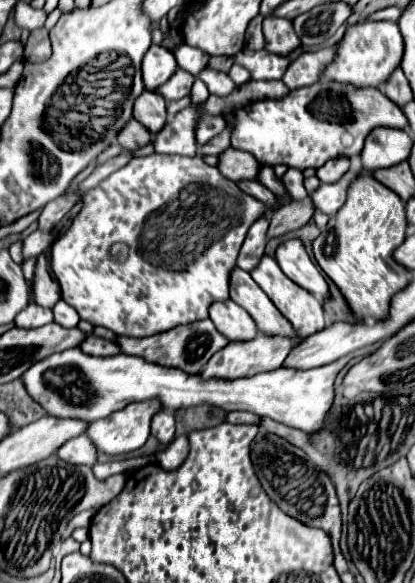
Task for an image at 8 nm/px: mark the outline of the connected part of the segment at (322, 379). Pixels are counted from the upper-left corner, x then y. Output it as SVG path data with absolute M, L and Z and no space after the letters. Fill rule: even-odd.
M74 347L62 353L52 353L50 357L34 363L22 379L32 399L38 401L48 415L62 419L84 419L90 423L124 409L128 403L158 399L168 411L208 403L220 407L222 411L250 411L302 429L304 433L314 433L322 427L322 421L332 405L334 377L348 359L350 357L338 359L330 365L308 371L280 367L248 379L204 379L202 373L184 375L184 371L176 367L160 367L126 353L114 357L92 357Z

